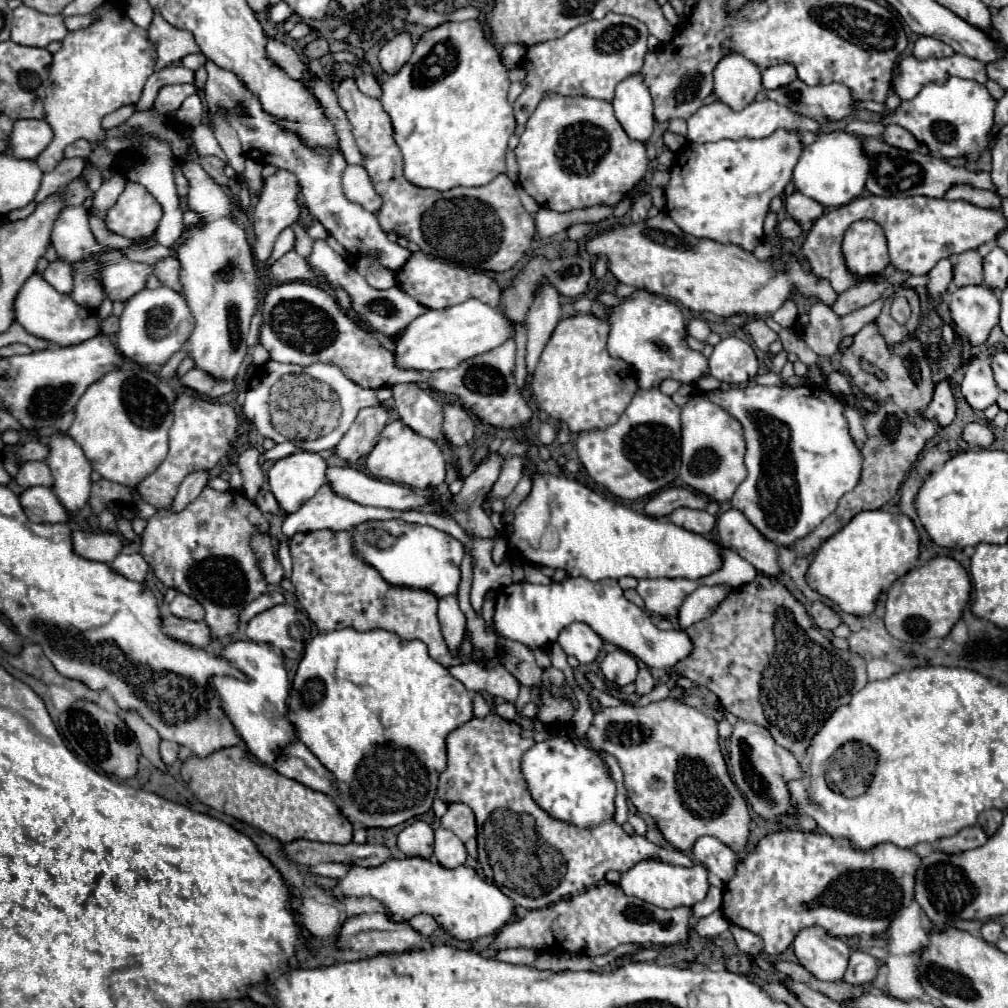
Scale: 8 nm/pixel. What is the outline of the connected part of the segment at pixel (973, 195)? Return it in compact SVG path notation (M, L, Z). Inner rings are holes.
M967 184L953 186L953 188L945 194L945 198L947 198L947 200L965 200L965 202L971 202L971 204L981 206L981 208L999 208L999 196L997 196L995 192L979 190L979 188L967 186Z

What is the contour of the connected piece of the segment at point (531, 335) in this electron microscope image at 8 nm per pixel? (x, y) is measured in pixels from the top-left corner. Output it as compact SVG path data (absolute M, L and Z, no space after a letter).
M545 282L541 286L541 290L537 290L537 294L535 294L535 302L533 302L533 306L527 314L527 322L525 322L525 326L527 326L525 362L527 362L529 376L533 376L539 356L541 356L551 332L555 330L559 318L561 318L559 292Z

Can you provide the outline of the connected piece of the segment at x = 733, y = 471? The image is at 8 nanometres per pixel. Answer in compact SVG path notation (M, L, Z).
M695 394L681 410L681 480L719 504L727 502L747 476L743 454L745 442L741 424L723 408L707 402L701 394Z

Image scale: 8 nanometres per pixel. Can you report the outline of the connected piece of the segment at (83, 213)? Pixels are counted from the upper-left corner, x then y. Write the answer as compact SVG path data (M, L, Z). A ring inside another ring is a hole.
M83 204L65 206L65 210L59 214L53 226L51 242L57 250L57 256L69 260L71 264L75 264L81 258L89 260L91 254L101 254L103 250L107 250L105 246L97 244L89 228L87 210Z

